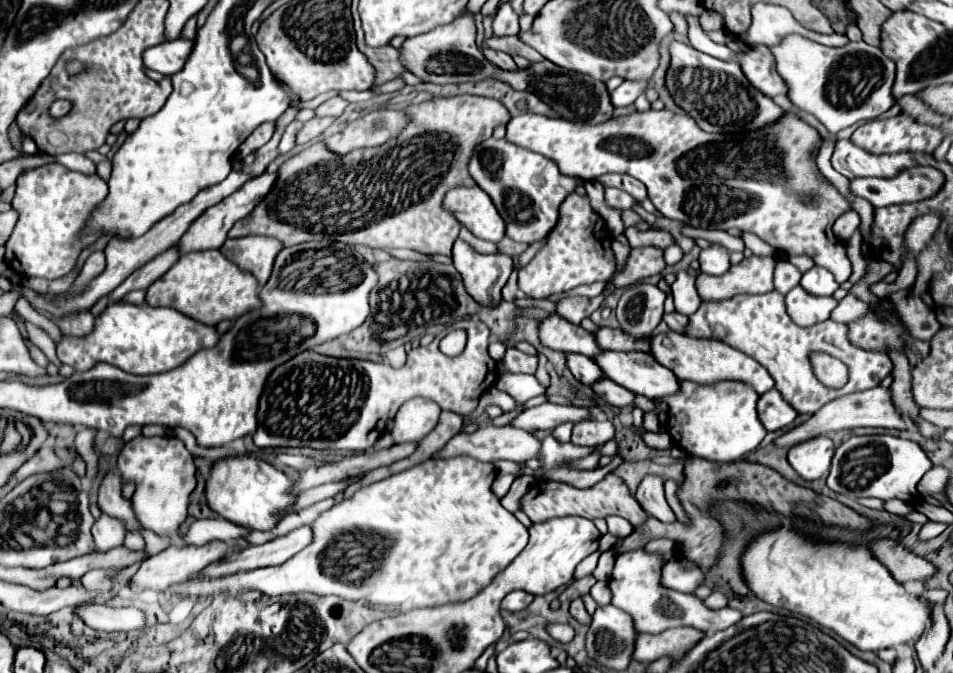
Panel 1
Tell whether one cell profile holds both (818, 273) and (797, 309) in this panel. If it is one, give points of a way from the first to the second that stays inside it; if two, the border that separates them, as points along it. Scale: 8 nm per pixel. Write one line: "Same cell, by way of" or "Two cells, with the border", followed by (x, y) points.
Two cells, with the border (799, 286), (802, 286), (802, 289), (810, 293), (810, 295), (833, 296)

